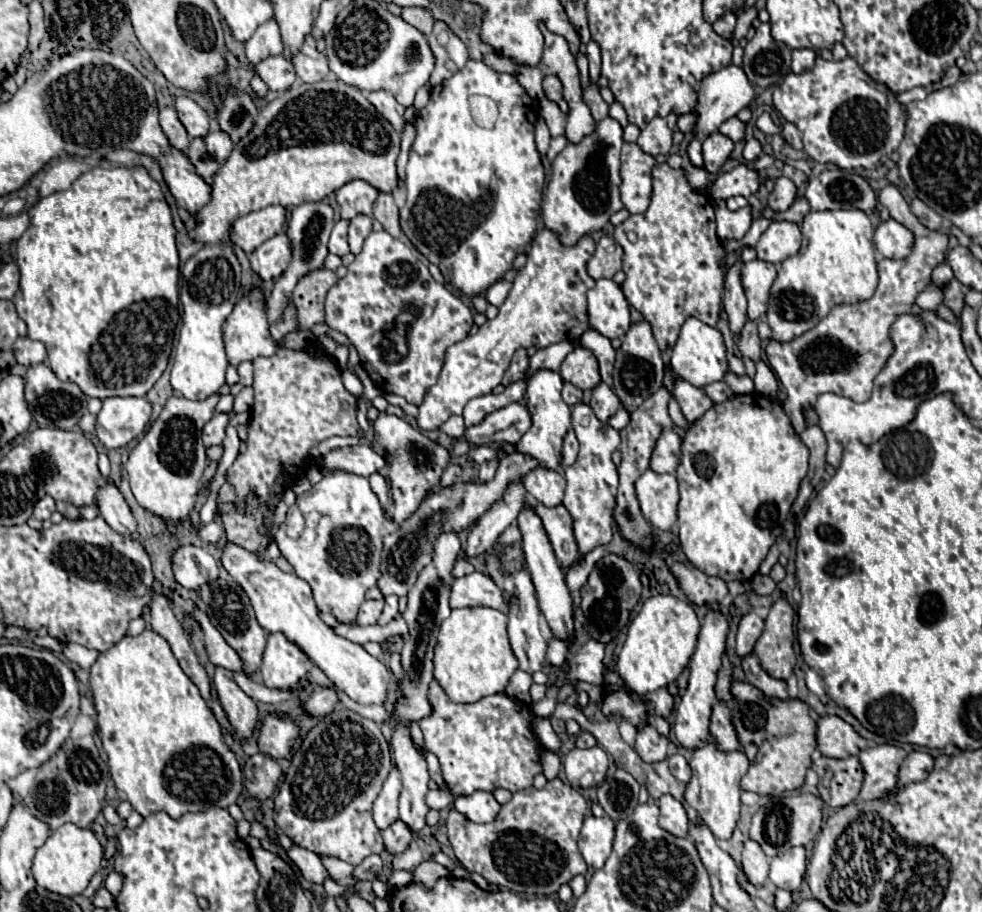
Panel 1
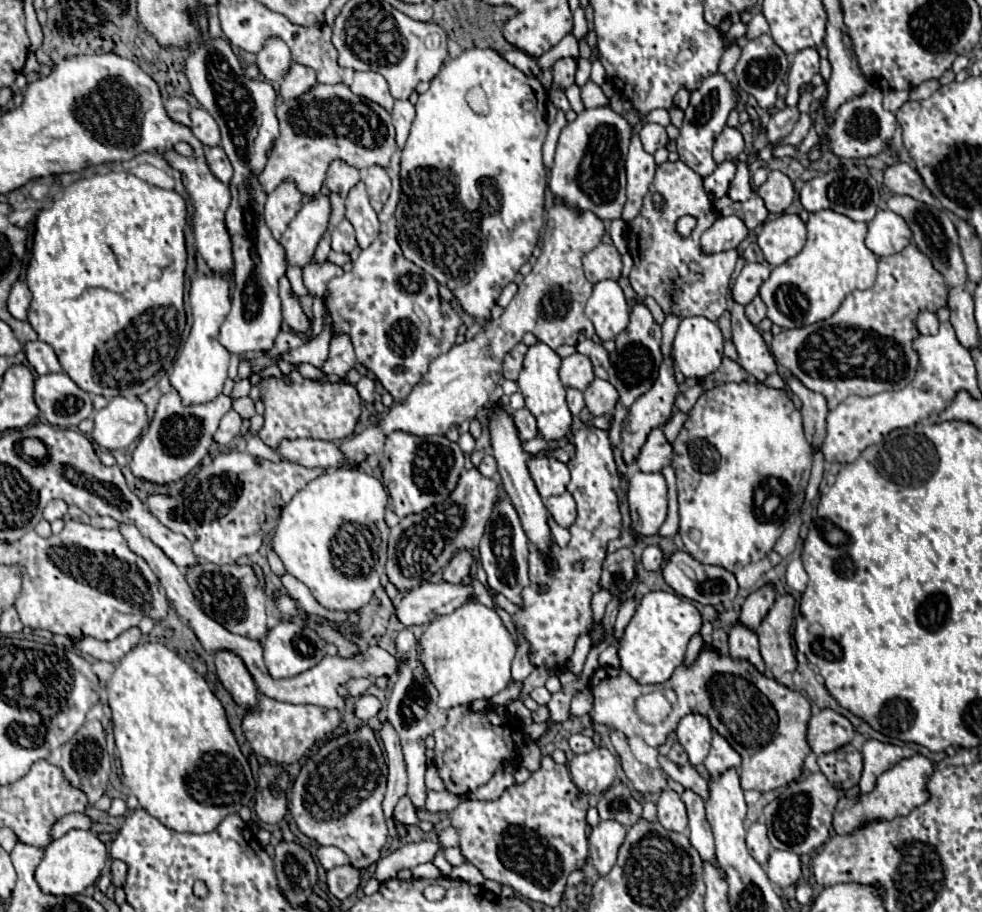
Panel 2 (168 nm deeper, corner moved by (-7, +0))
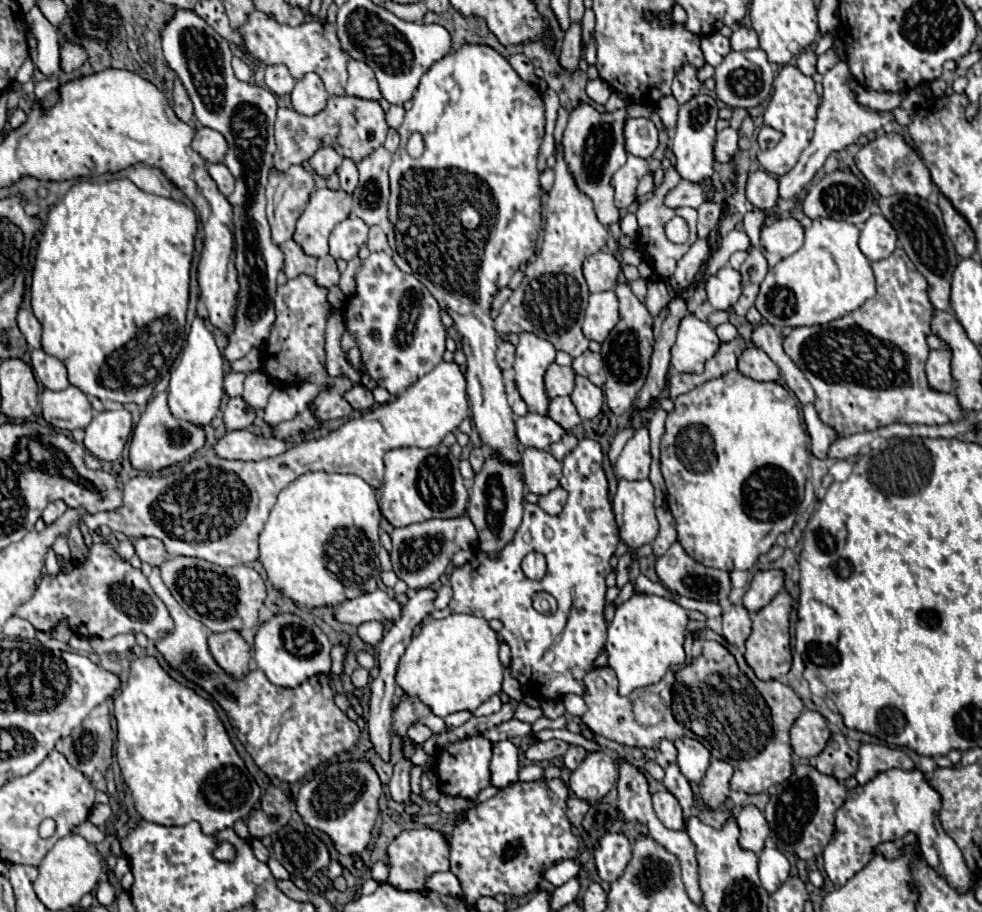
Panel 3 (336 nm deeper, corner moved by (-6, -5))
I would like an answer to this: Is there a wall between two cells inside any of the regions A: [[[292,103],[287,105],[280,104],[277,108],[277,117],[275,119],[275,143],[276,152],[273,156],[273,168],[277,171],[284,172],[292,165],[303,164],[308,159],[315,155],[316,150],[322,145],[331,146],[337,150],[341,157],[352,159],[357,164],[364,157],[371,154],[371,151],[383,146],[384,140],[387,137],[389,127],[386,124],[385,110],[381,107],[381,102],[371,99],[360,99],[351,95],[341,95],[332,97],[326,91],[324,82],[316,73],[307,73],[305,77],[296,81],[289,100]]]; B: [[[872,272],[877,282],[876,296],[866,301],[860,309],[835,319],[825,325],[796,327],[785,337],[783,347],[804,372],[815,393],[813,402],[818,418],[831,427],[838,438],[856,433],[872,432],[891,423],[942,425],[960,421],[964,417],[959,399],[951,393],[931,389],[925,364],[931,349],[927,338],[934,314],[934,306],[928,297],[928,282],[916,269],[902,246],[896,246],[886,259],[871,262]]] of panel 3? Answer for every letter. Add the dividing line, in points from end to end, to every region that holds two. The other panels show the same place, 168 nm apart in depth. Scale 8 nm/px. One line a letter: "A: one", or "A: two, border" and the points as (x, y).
A: two, border (330, 95), (323, 109), (312, 116), (297, 112), (289, 106)
B: one

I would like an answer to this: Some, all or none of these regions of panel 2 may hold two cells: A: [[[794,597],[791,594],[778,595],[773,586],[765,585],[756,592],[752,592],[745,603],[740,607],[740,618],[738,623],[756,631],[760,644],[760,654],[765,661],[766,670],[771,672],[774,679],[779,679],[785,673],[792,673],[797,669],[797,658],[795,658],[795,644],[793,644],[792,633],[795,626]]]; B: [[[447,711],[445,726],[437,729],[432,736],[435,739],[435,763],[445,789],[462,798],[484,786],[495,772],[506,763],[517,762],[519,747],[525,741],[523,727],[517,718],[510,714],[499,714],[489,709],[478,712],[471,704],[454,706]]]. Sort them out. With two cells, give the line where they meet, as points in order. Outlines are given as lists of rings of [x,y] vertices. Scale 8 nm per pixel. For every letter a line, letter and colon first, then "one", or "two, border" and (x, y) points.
A: two, border (778, 595), (756, 627), (756, 630)
B: one

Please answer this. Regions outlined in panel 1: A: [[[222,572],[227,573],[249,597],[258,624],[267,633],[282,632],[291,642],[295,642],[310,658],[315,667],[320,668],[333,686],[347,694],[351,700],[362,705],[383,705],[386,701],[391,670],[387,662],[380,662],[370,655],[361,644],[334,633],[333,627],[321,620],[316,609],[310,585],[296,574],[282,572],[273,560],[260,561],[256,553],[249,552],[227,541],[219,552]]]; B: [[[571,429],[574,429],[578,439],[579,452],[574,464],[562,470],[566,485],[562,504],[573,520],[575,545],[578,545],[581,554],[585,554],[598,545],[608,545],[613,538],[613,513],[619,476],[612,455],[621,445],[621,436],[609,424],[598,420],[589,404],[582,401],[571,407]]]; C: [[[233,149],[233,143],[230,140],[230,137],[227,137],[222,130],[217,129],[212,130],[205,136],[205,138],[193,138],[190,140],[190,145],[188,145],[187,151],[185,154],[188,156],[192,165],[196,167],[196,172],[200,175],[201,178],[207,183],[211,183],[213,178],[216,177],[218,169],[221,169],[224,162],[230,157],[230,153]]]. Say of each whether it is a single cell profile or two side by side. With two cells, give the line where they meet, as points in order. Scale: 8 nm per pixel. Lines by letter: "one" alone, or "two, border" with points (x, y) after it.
A: one
B: one
C: one

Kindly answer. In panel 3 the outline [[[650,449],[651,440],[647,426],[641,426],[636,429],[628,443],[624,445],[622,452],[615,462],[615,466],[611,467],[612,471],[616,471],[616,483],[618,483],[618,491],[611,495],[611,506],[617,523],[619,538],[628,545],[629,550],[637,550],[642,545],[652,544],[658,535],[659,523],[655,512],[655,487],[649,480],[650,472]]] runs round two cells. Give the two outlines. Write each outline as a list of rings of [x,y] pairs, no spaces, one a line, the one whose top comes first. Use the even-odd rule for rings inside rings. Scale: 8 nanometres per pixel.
[[[647,426],[636,429],[628,443],[624,445],[622,452],[611,467],[616,471],[614,479],[624,478],[627,480],[649,479],[650,472],[650,449],[651,440]]]
[[[616,479],[618,491],[611,495],[611,506],[617,523],[619,538],[628,545],[629,550],[637,550],[642,545],[652,544],[658,535],[659,523],[655,512],[655,487],[649,479]]]

